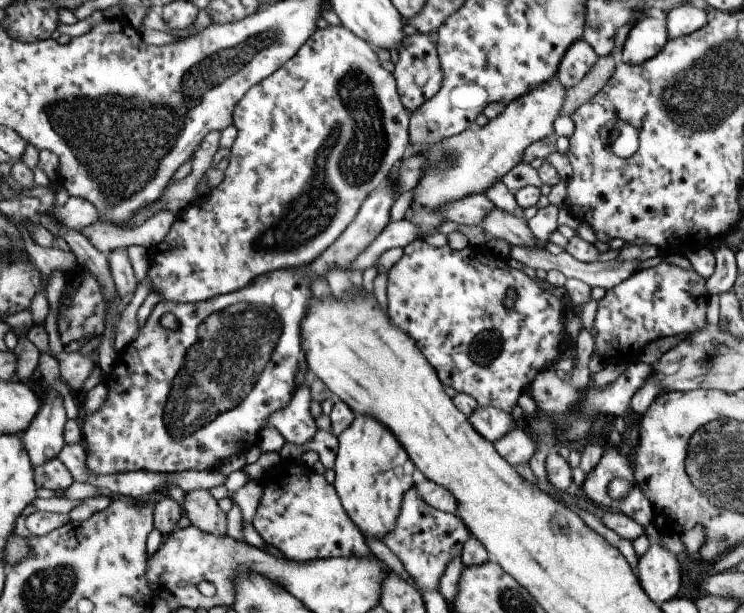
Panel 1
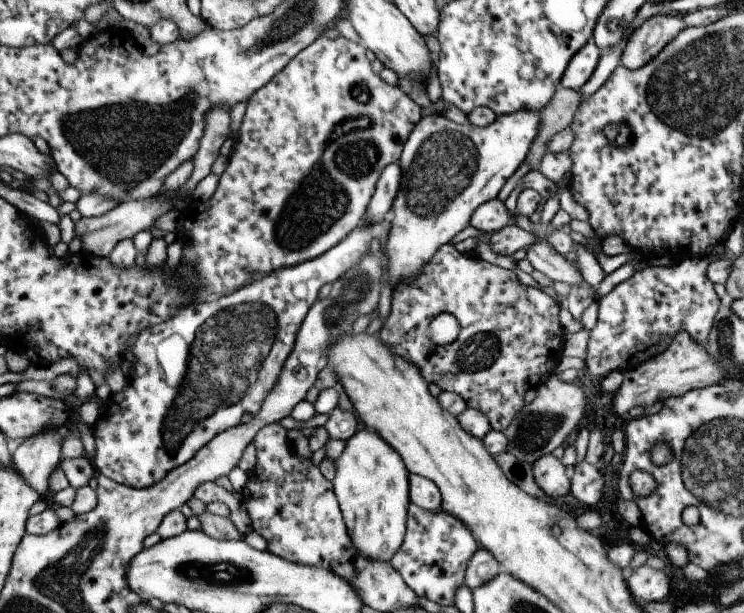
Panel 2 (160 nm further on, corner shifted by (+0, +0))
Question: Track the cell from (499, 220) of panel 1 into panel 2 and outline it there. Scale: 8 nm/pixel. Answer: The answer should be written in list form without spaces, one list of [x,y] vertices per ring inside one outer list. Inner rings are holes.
[[[534,241],[525,248],[524,257],[533,269],[539,270],[553,281],[579,284],[583,281],[578,270],[571,262],[557,254],[546,241]]]

